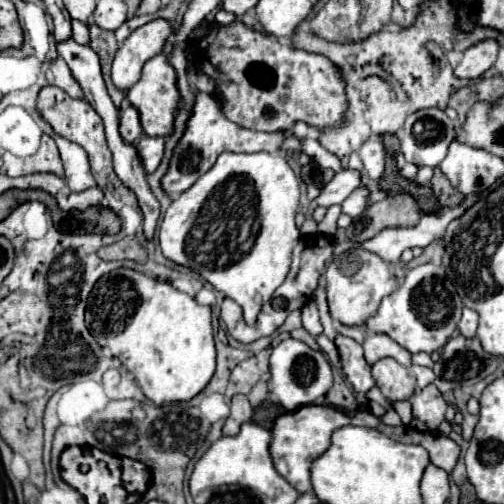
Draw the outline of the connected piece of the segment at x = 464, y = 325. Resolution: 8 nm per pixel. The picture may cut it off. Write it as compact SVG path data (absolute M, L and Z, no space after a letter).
M464 307L464 311L462 311L462 319L460 319L460 323L458 323L458 331L460 331L460 335L464 335L464 337L470 339L470 337L476 335L476 327L478 327L478 315L476 315L476 311Z

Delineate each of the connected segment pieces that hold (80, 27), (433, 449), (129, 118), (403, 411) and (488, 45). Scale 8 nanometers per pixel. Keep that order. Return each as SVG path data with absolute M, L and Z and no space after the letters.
M72 21L72 39L76 43L80 43L80 45L90 45L88 43L88 39L90 39L88 25L86 23L80 23L80 21Z
M406 427L406 443L422 445L430 453L430 461L434 465L442 467L444 471L452 471L456 461L458 461L460 447L452 439L448 439L446 435L442 435L438 431L420 433L420 431L412 429L412 427Z
M128 107L122 113L122 117L120 117L120 135L122 135L124 143L134 143L142 135L138 111L134 107Z
M404 399L404 401L390 401L390 407L402 417L404 425L410 423L410 419L412 419L412 405L410 405L408 399Z
M482 41L470 49L464 51L464 57L460 65L454 69L454 75L458 79L478 79L482 77L496 61L498 55L498 43L496 41Z

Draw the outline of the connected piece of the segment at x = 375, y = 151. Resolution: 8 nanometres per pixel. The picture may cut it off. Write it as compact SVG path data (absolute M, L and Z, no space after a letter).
M368 141L360 147L358 151L362 163L364 163L364 173L378 181L384 173L384 145L380 141Z

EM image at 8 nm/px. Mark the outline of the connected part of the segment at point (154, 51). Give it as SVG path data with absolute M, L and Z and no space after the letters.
M154 19L128 35L128 39L120 45L114 63L112 63L112 81L118 89L128 89L136 79L140 79L140 71L144 63L156 57L170 35L174 33L172 21Z

